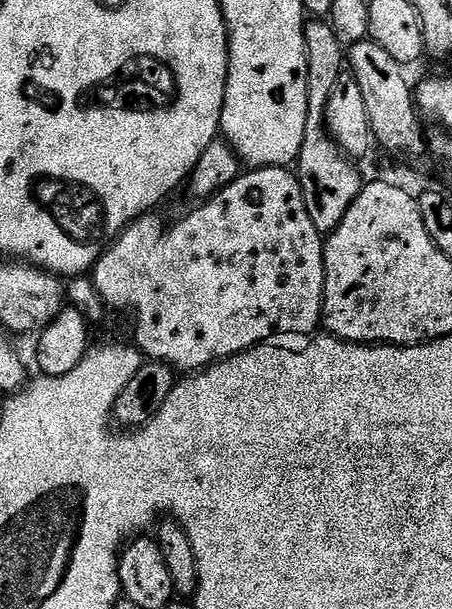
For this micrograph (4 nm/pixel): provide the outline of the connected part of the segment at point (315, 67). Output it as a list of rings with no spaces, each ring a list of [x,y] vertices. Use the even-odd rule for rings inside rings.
[[[308,21],[303,27],[307,53],[307,119],[305,140],[297,159],[297,177],[305,208],[309,208],[309,220],[313,220],[320,234],[326,236],[345,220],[345,212],[349,212],[353,200],[357,200],[365,178],[359,175],[355,167],[358,165],[344,154],[327,130],[327,105],[337,80],[345,73],[345,48],[341,40],[337,40],[337,32],[333,32],[330,21],[322,21]]]

